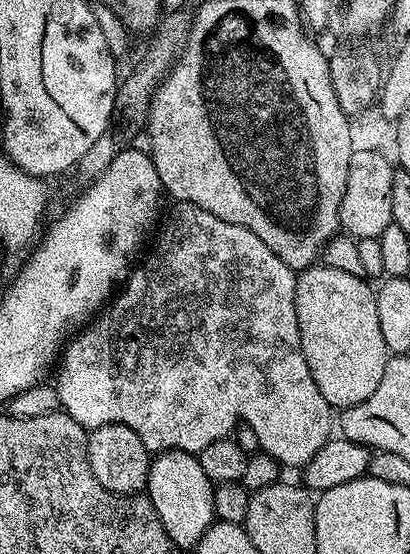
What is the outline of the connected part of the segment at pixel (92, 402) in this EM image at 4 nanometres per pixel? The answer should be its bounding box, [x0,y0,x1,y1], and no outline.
[56,201,336,466]

